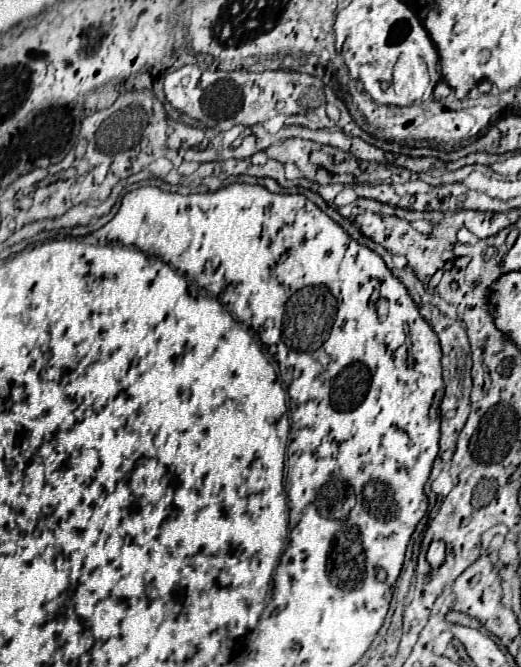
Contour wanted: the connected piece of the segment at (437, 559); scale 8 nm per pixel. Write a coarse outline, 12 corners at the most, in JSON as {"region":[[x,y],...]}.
{"region":[[433,540],[427,548],[427,562],[433,568],[445,558],[445,544]]}

